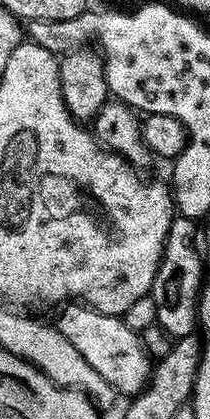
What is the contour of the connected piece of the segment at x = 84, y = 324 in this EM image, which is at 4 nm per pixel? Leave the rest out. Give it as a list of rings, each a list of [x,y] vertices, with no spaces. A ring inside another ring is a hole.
[[[71,301],[62,308],[63,311],[57,320],[59,332],[109,381],[109,385],[120,396],[134,397],[139,394],[147,385],[147,380],[151,377],[153,360],[147,353],[147,346],[143,344],[140,332],[129,329],[125,321],[118,315],[102,315],[99,311],[94,311],[78,301]]]

